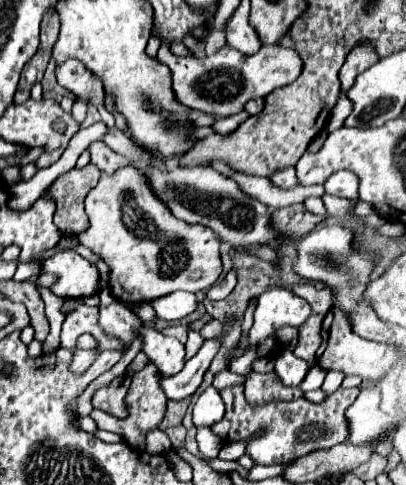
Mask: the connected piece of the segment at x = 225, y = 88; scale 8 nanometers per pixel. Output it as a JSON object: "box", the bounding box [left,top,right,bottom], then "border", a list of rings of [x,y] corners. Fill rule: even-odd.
{"box":[158,40,302,118],"border":[[[162,40],[158,50],[158,60],[172,70],[172,88],[178,100],[194,110],[208,112],[216,118],[224,118],[236,114],[244,108],[250,98],[268,96],[272,90],[288,86],[302,72],[302,60],[298,52],[290,48],[282,48],[280,44],[262,46],[256,54],[246,56],[234,48],[224,46],[212,56],[196,58],[196,56],[176,56],[170,50],[170,42]]]}

